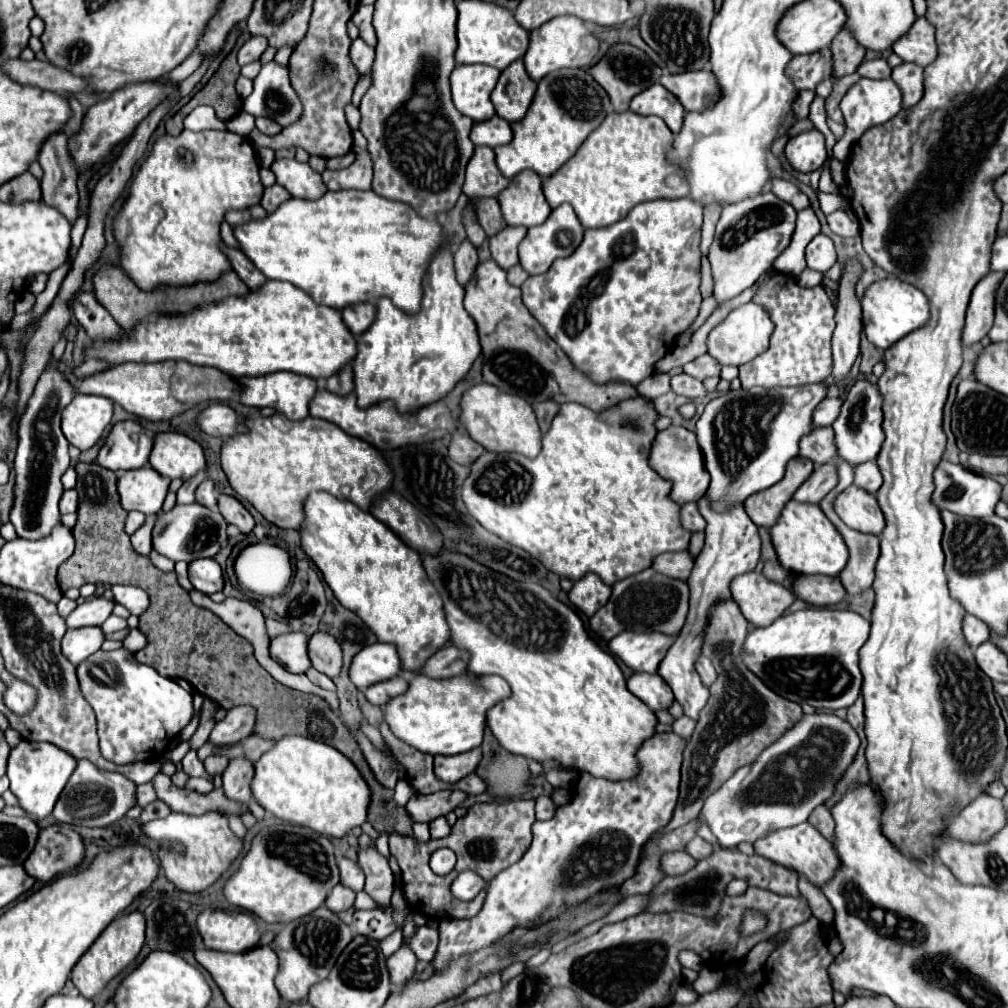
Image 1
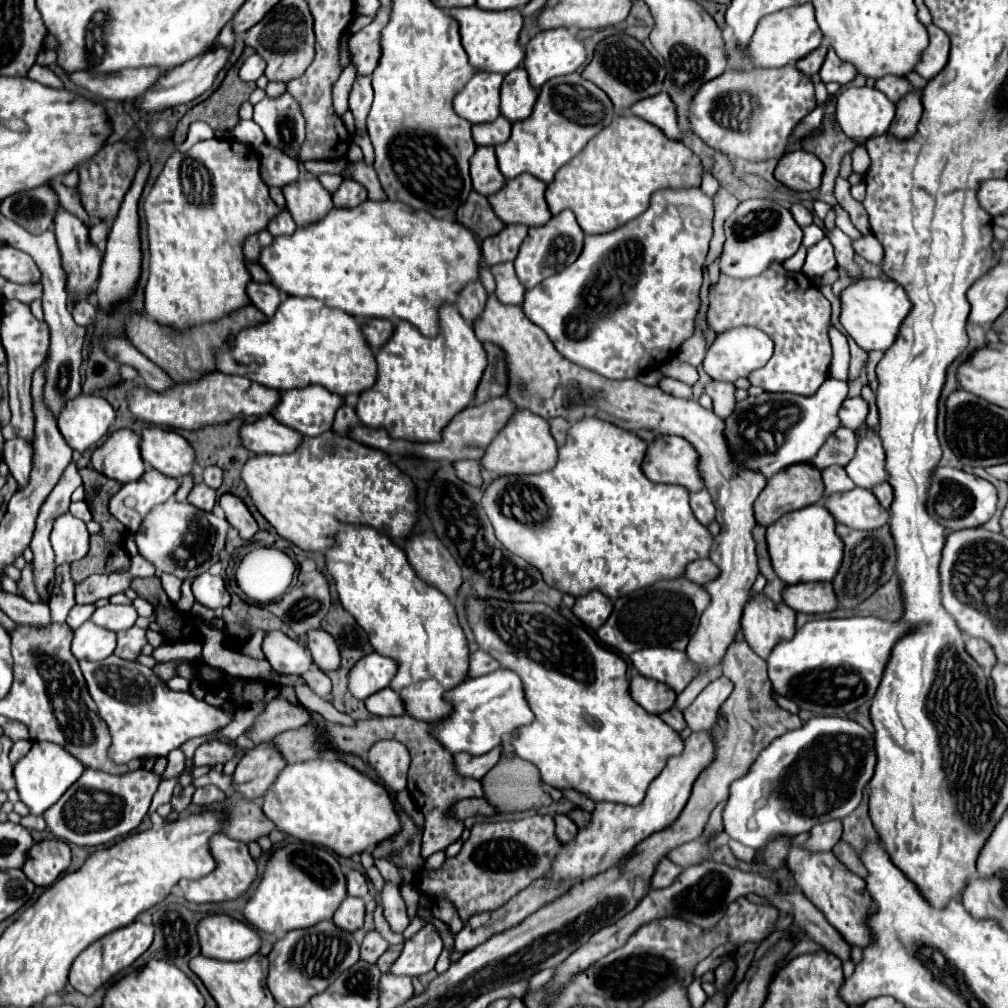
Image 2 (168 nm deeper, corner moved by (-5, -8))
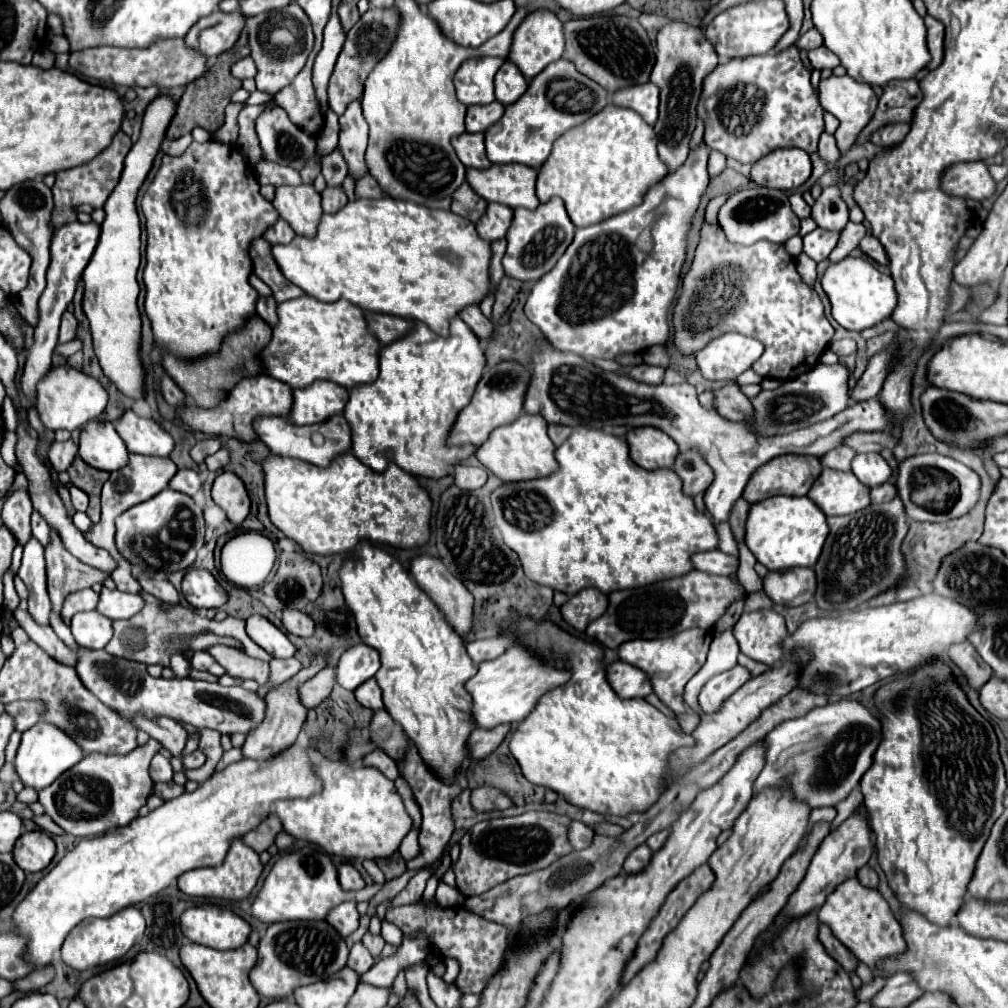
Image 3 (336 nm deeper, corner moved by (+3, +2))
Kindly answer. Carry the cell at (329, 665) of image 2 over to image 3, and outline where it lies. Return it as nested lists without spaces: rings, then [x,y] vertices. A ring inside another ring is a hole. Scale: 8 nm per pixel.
[[[282,610],[282,624],[288,632],[308,638],[314,632],[314,622],[308,614],[298,612],[298,610]]]

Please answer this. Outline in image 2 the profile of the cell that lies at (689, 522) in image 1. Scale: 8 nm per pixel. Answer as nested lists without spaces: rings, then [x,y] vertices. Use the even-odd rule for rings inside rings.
[[[704,490],[690,494],[690,508],[700,524],[708,526],[714,520],[714,504],[710,500],[710,494]]]

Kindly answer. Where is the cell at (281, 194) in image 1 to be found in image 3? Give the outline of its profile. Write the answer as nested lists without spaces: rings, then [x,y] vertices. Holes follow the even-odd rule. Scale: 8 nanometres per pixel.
[[[280,218],[272,228],[266,230],[264,240],[270,242],[270,244],[288,244],[288,242],[292,242],[294,236],[296,236],[296,234],[294,234],[294,230],[290,228],[290,224]]]

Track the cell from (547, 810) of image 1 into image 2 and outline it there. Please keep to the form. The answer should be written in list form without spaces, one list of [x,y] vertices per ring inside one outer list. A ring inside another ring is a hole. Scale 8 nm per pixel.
[[[556,814],[554,816],[554,824],[556,824],[556,838],[560,842],[570,842],[574,836],[576,836],[576,830],[578,826],[568,818],[568,816],[562,816],[562,814]]]

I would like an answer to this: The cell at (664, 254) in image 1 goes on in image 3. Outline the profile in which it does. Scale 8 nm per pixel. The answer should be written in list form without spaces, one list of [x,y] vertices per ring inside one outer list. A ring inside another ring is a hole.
[[[700,142],[674,174],[652,186],[644,202],[628,212],[616,214],[600,224],[578,228],[574,242],[568,246],[564,256],[558,260],[552,272],[542,276],[524,306],[524,312],[530,322],[534,322],[544,336],[550,340],[550,344],[556,350],[572,352],[578,356],[588,358],[608,358],[612,360],[618,354],[628,352],[642,352],[650,346],[664,344],[670,336],[668,326],[668,308],[676,296],[680,268],[686,258],[686,234],[692,222],[692,216],[700,204],[700,196],[704,194],[708,186],[708,146]],[[642,232],[650,232],[650,238],[654,238],[654,248],[650,254],[642,252],[638,248],[638,238]]]

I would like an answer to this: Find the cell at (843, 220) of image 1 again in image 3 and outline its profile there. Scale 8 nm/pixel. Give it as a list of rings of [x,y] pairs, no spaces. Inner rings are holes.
[[[866,234],[866,236],[862,238],[862,242],[860,242],[860,250],[862,250],[862,252],[866,252],[866,254],[868,254],[872,260],[876,260],[878,264],[888,266],[886,250],[884,250],[884,246],[880,244],[880,240],[878,240],[878,238],[874,238],[872,234]]]

